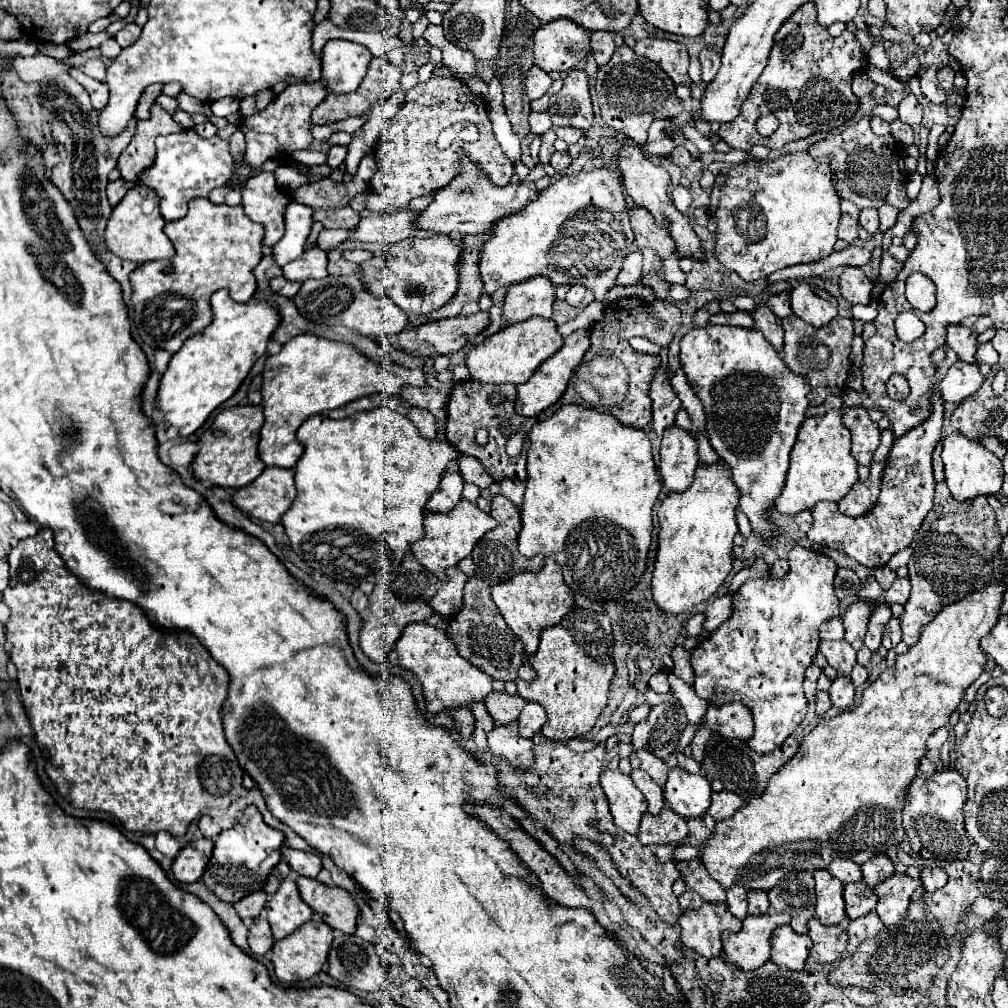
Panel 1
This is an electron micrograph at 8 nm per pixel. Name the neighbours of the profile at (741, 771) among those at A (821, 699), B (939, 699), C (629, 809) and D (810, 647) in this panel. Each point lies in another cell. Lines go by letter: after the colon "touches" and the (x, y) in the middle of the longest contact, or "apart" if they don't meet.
A: apart
B: touches (773, 774)
C: apart
D: touches (767, 752)

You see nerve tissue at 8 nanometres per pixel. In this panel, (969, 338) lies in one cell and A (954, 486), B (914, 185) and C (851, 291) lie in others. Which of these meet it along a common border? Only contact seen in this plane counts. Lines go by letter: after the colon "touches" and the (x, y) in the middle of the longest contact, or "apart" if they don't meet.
A: apart
B: apart
C: apart

